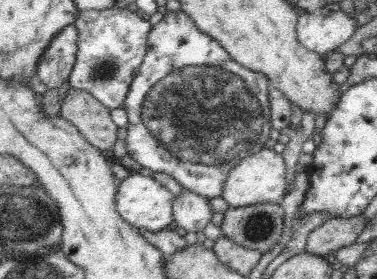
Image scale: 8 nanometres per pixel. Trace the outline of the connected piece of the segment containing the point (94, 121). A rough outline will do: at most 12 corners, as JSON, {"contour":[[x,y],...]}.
{"contour":[[66,90],[59,114],[100,151],[117,141],[110,111],[88,91]]}

